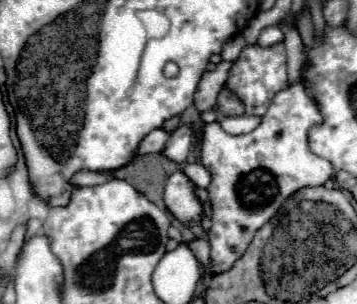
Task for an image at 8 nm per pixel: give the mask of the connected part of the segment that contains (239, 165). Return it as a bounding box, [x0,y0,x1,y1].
[201,84,335,274]

